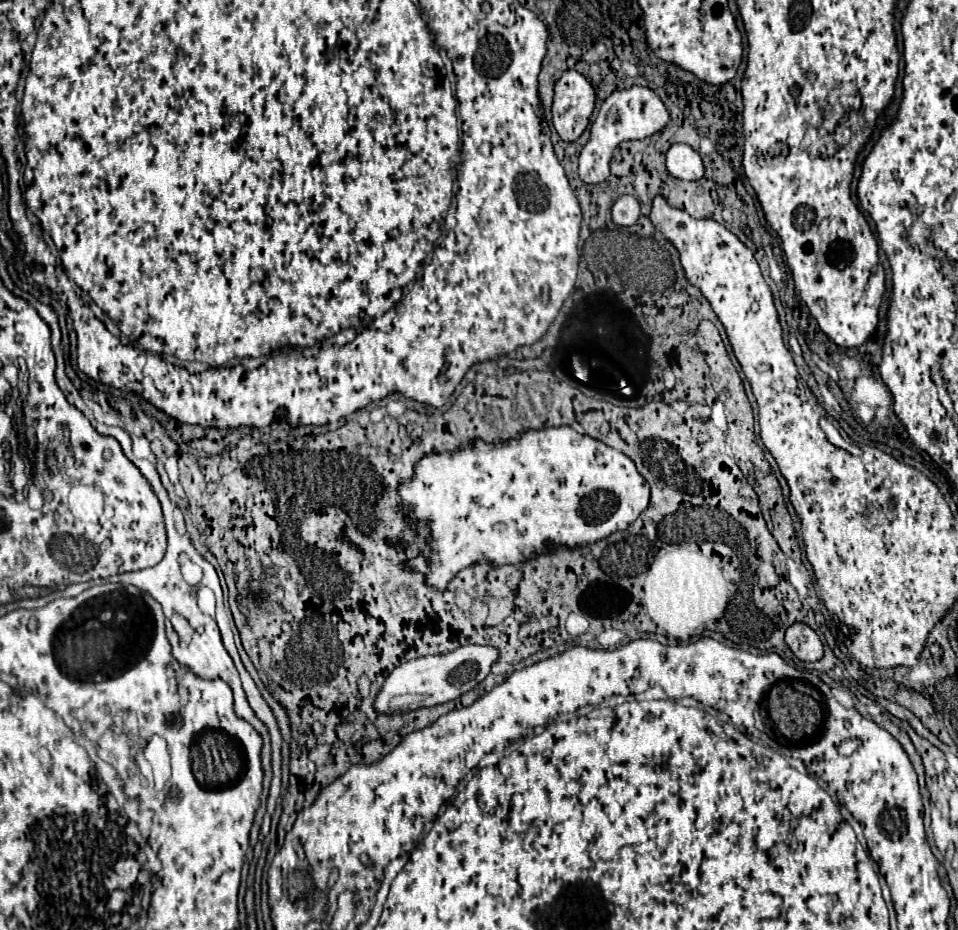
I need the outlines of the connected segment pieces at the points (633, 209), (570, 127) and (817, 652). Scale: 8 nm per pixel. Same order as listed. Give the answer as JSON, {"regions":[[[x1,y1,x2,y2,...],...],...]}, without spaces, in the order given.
{"regions":[[[622,195,612,207,612,219,616,225,634,225,640,215,640,205,632,195]],[[564,71,554,85,552,123,562,141,576,141,588,127,594,109,594,89,578,71]],[[792,623,786,629,786,645,800,661,818,661,822,657,820,637,804,623]]]}

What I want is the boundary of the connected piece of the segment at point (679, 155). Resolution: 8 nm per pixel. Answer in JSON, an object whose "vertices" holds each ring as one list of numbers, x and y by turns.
{"vertices":[[676,143,666,151,666,167,672,177,684,181,698,181,704,175,704,165,698,151,682,143]]}

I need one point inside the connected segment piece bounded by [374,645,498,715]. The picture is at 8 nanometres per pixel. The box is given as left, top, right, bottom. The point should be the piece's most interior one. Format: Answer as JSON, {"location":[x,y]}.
{"location":[435,679]}

